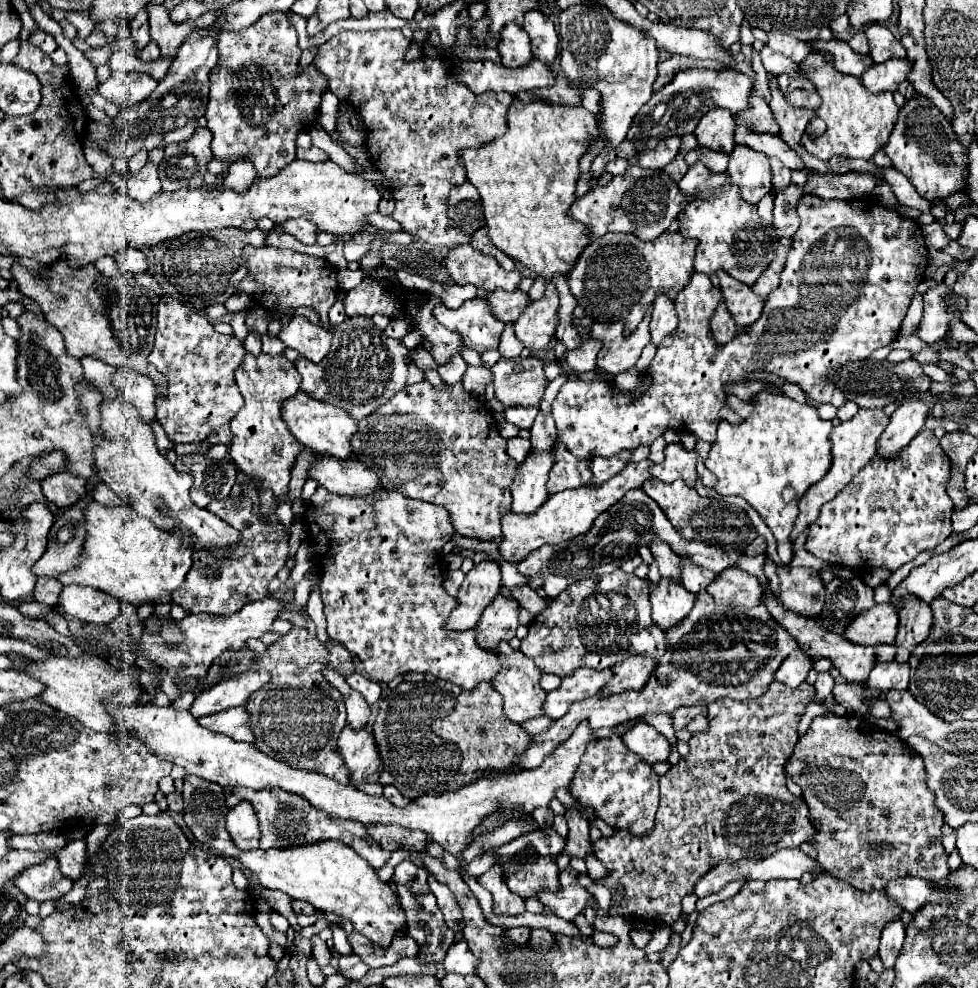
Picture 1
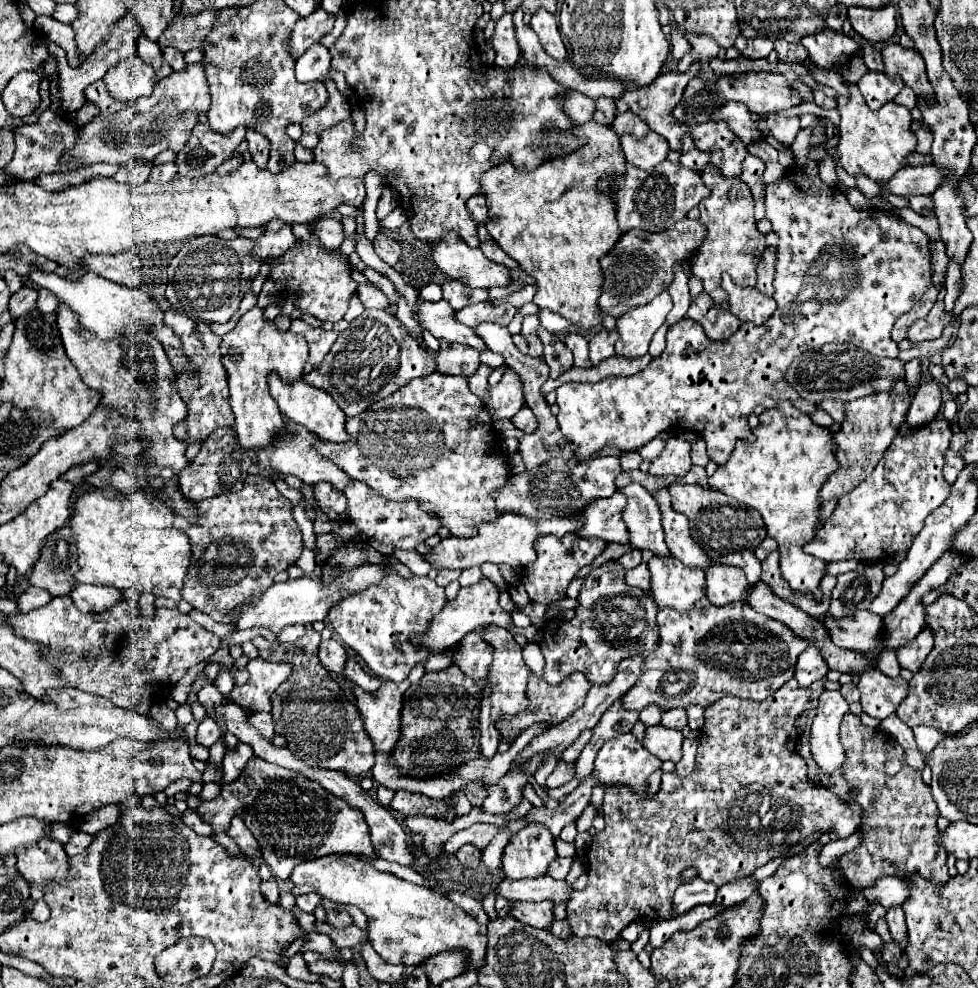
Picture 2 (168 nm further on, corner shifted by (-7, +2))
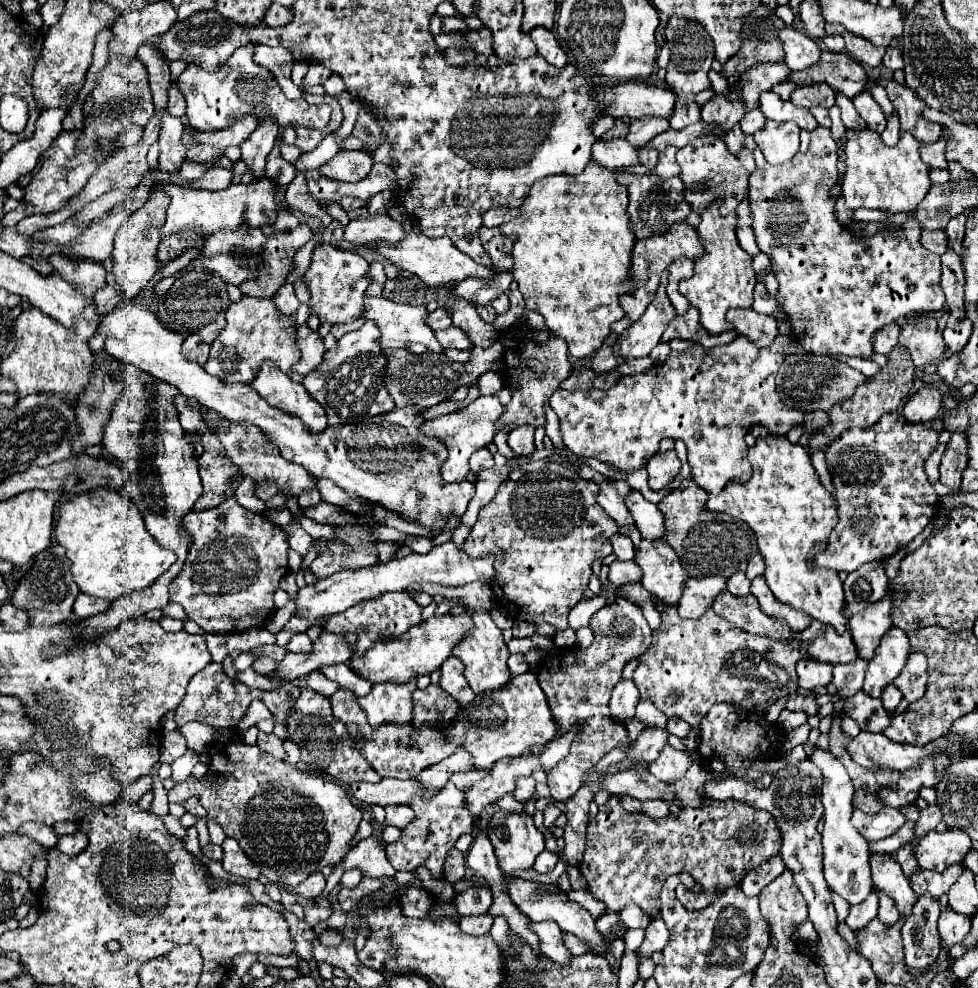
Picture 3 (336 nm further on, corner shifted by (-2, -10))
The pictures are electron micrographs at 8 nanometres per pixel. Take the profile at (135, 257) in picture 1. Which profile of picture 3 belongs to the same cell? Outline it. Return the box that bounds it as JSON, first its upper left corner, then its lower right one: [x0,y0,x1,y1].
[94,285,122,313]

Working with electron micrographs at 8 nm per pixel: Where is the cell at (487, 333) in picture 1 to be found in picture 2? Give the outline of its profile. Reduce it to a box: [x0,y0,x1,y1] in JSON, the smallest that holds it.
[417,299,487,353]

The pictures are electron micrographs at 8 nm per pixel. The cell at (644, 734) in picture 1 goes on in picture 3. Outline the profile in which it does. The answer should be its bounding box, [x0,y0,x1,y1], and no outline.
[648,745,702,781]

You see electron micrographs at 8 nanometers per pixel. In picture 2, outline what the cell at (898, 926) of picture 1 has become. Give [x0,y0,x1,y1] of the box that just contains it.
[885,907,907,943]

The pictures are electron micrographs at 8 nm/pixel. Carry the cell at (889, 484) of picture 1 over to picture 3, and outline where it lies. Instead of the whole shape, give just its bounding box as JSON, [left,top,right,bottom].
[816,413,940,573]

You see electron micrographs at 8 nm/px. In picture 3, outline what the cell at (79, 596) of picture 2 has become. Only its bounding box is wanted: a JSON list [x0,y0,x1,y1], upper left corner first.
[74,593,110,619]

